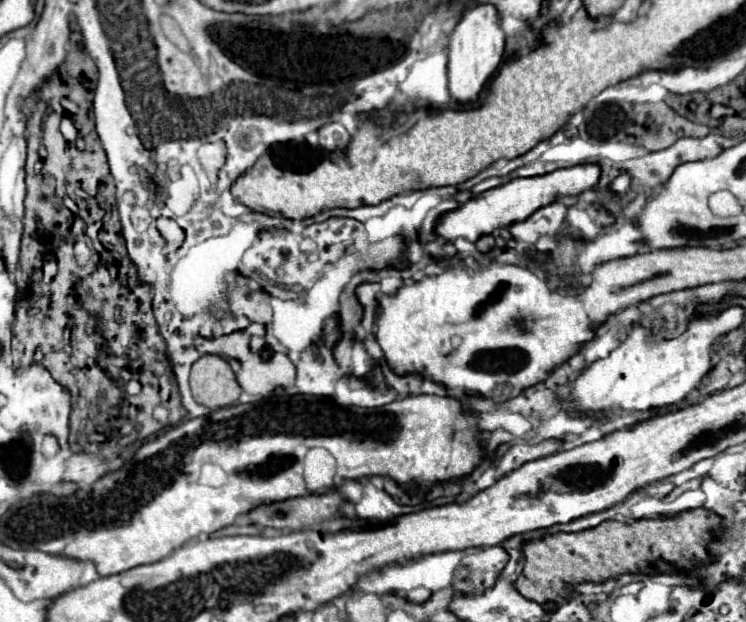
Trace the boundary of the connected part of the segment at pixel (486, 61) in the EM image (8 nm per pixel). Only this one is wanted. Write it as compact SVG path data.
M490 3L468 7L462 11L450 35L450 59L448 59L448 91L460 103L476 101L484 83L494 75L504 53L504 31L500 27L498 9Z

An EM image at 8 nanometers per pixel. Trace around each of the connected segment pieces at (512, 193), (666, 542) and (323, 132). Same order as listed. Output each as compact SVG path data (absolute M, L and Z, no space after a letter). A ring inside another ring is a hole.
M574 165L568 169L558 169L544 177L532 177L532 179L512 179L506 185L498 189L490 189L468 203L460 205L456 211L446 213L438 225L436 231L440 237L452 241L456 237L464 237L468 241L476 241L484 233L492 233L498 227L506 227L510 223L522 221L530 217L538 207L544 207L556 199L556 195L578 195L586 189L592 189L600 177L598 165Z
M690 509L682 511L678 515L670 517L656 517L656 519L638 519L632 523L620 523L620 521L604 521L598 527L584 529L578 533L554 533L554 535L544 535L540 539L526 541L522 545L522 573L514 581L516 591L536 603L546 603L546 601L556 601L562 593L572 591L574 583L582 581L606 581L616 577L618 573L672 573L672 571L690 571L694 563L706 561L706 545L714 535L720 533L720 517L708 509Z
M332 121L318 129L318 139L322 149L326 151L344 151L350 141L350 133L340 123Z

